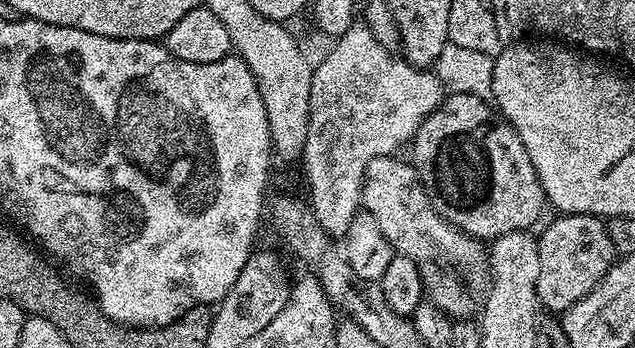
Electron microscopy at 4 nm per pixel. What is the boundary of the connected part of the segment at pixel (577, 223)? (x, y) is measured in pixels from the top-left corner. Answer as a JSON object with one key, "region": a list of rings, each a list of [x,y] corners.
{"region":[[[560,213],[557,219],[538,235],[539,272],[536,295],[539,306],[548,313],[569,311],[616,262],[618,252],[610,241],[608,224],[598,215],[570,215]]]}

